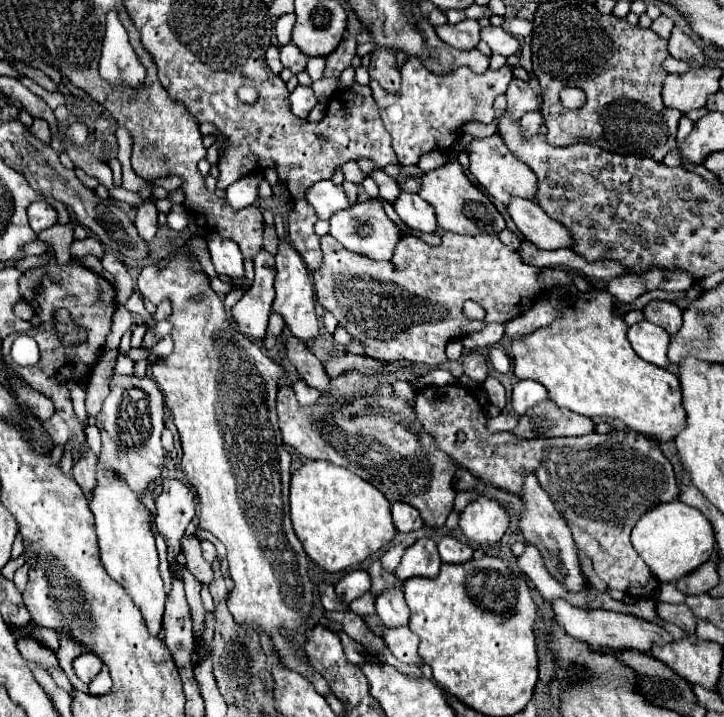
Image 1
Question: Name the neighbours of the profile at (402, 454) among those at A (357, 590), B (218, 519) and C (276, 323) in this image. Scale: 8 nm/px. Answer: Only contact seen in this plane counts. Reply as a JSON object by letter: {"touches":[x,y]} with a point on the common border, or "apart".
{"A":"apart","B":{"touches":[277,420]},"C":"apart"}

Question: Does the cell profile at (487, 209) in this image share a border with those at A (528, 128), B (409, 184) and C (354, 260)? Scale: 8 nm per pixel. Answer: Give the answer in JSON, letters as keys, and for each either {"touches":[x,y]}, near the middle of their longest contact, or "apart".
{"A":"apart","B":{"touches":[420,184]},"C":{"touches":[470,234]}}

